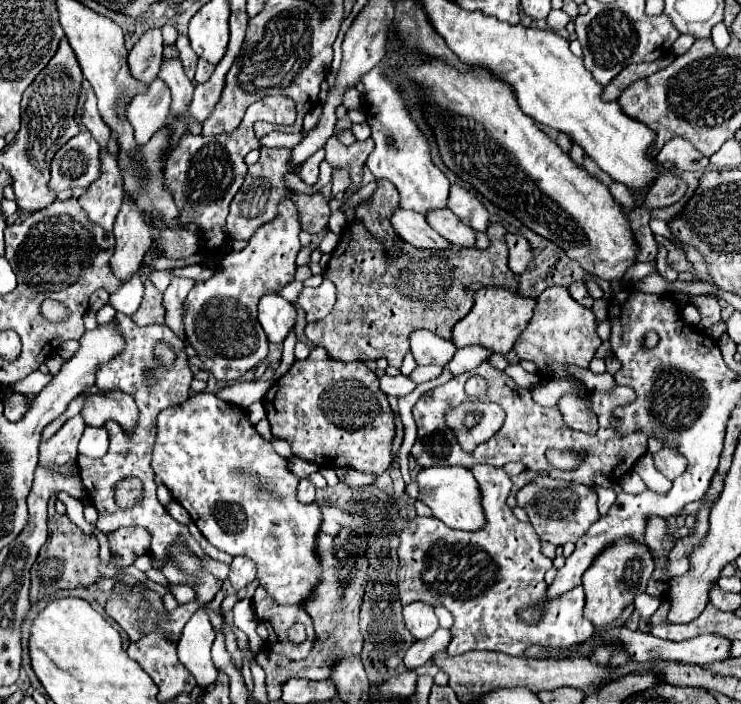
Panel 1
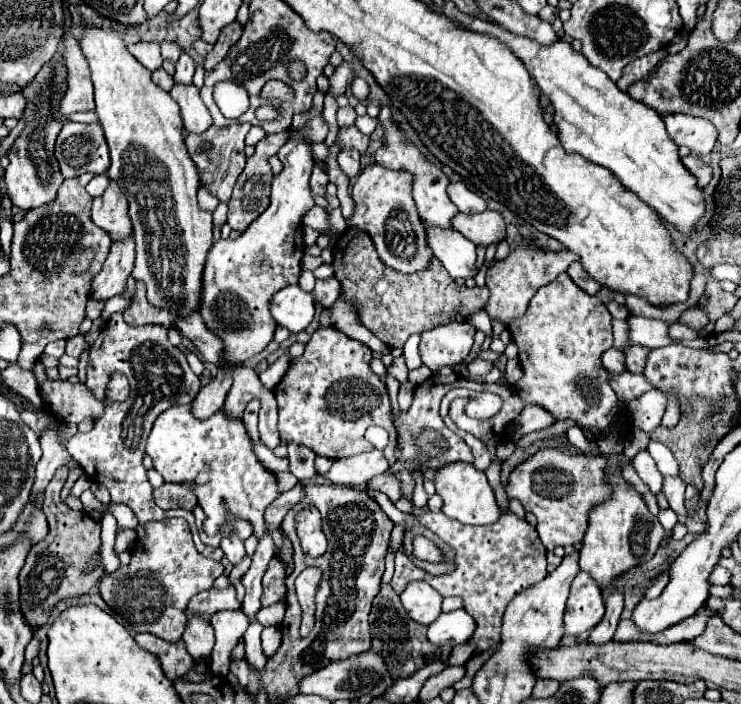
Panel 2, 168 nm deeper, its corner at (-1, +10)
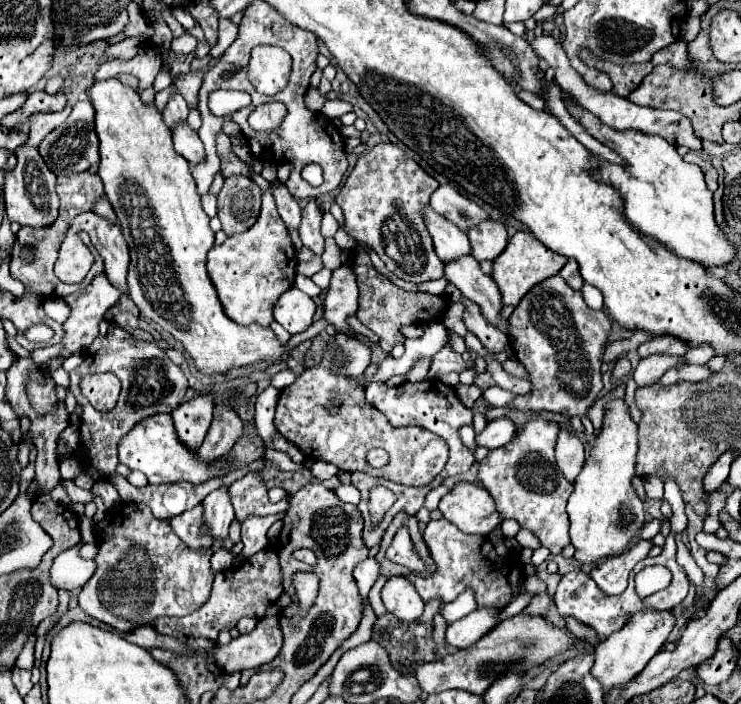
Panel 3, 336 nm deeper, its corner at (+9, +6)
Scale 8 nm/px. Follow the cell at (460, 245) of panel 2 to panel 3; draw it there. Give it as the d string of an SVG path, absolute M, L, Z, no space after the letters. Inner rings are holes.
M464 255L452 261L444 263L444 277L456 285L460 289L460 293L474 301L482 315L496 325L498 329L502 329L506 333L506 321L498 319L498 313L502 309L502 301L500 301L500 291L496 289L496 283L482 273L478 261L472 255Z

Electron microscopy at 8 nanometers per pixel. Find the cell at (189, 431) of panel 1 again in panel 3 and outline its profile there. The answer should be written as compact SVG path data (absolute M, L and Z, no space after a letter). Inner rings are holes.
M168 413L152 415L144 421L140 421L140 425L136 425L136 429L132 429L132 433L128 433L128 437L124 437L124 441L120 441L118 459L120 459L120 463L128 465L130 469L142 471L148 477L148 483L188 481L192 485L200 485L208 479L222 477L232 467L232 459L228 459L226 455L220 459L214 459L210 463L204 463L196 451L192 451L178 439L172 417Z

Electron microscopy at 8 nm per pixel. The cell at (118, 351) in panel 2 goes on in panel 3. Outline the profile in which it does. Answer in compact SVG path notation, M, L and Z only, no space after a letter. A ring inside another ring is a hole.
M112 321L100 323L100 333L92 341L92 345L84 351L84 363L70 371L70 391L74 393L76 401L82 405L82 425L80 425L80 447L78 453L82 463L88 467L94 467L96 471L102 471L104 475L116 475L118 467L118 443L120 439L134 429L136 423L142 419L156 415L156 413L170 413L176 409L186 391L188 391L188 379L184 377L182 369L174 365L164 349L160 349L154 341L136 339L128 331L116 327ZM86 373L114 373L122 381L122 393L118 399L118 405L112 411L98 411L94 409L86 397L80 393L80 379Z

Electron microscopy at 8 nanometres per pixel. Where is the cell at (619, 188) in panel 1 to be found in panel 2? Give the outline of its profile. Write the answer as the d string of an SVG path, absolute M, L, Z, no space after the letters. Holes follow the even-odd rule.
M688 307L682 315L680 315L680 323L694 329L694 331L702 331L708 325L708 315L706 311L702 311L700 307Z

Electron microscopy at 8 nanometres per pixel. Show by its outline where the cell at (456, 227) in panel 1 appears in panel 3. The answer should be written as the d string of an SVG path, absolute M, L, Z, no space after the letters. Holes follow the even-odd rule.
M480 221L478 225L470 227L466 231L470 245L472 245L472 257L476 261L490 259L494 261L508 243L508 233L502 223L498 221Z

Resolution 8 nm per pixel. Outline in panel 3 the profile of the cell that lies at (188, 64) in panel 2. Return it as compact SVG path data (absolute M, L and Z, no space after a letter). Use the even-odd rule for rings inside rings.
M174 93L170 97L170 101L166 103L166 109L164 109L164 121L168 127L174 127L178 121L186 119L188 115L188 105L184 101L184 97L180 93Z

